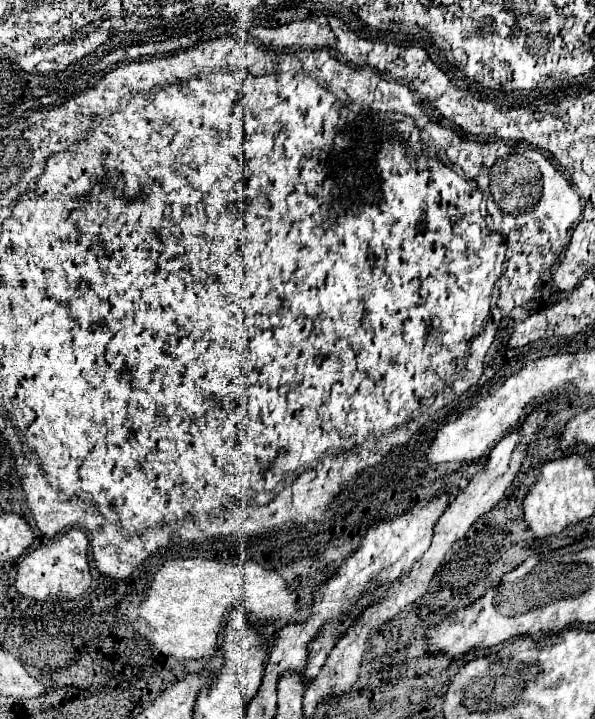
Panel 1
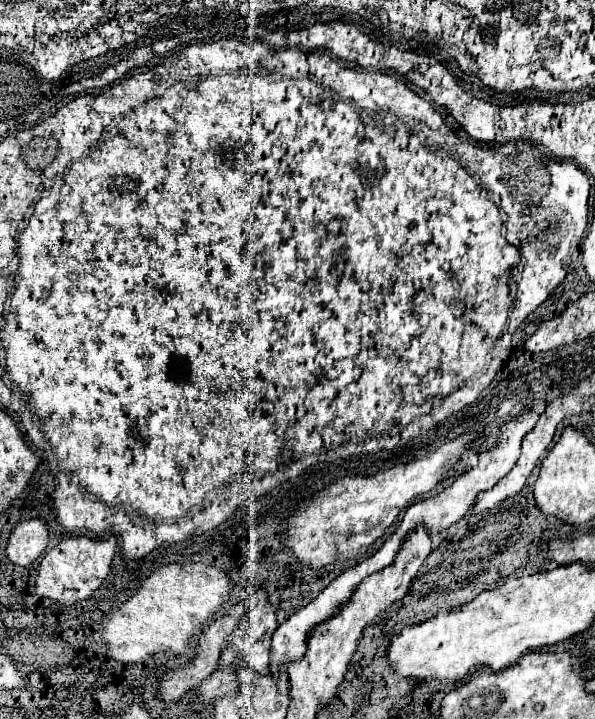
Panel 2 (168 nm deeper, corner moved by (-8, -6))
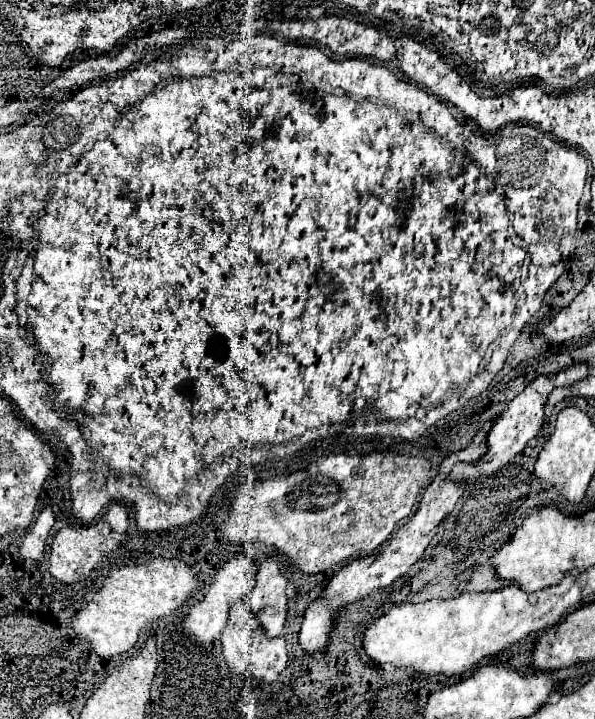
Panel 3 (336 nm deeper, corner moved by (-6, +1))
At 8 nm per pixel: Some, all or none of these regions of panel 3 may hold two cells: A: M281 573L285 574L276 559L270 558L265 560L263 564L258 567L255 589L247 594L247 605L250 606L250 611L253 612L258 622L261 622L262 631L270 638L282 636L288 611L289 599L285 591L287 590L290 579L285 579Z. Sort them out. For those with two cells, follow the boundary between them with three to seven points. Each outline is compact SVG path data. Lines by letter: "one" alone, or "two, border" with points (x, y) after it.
A: one

